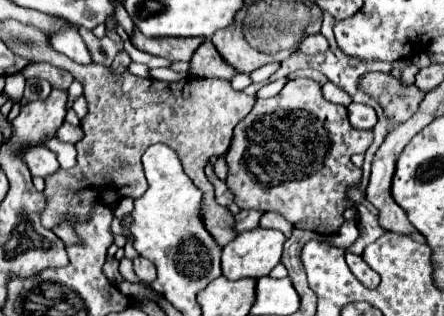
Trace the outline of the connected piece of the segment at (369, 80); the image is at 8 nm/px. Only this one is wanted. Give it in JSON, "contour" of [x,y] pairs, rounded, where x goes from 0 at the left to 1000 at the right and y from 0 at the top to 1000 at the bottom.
{"contour":[[[838,225],[815,237],[806,275],[860,332],[878,396],[919,383],[928,358],[941,351],[959,301],[950,282],[937,275],[937,263],[910,269],[905,250],[860,225]]]}

